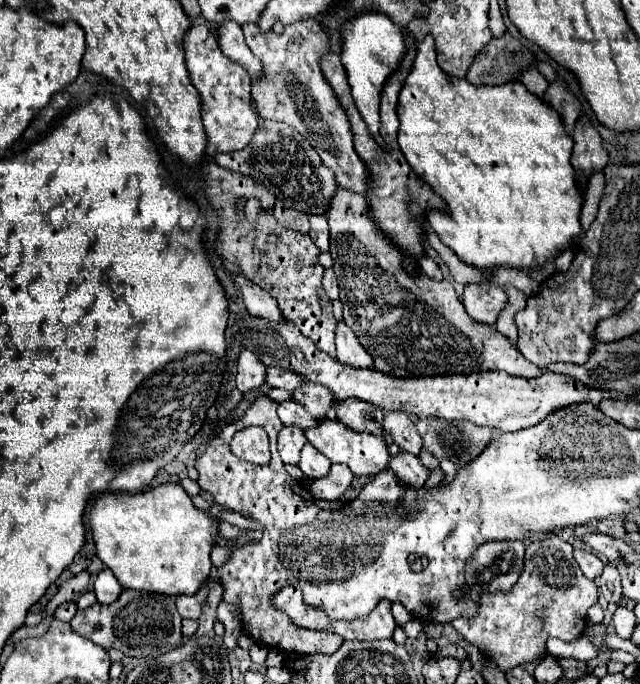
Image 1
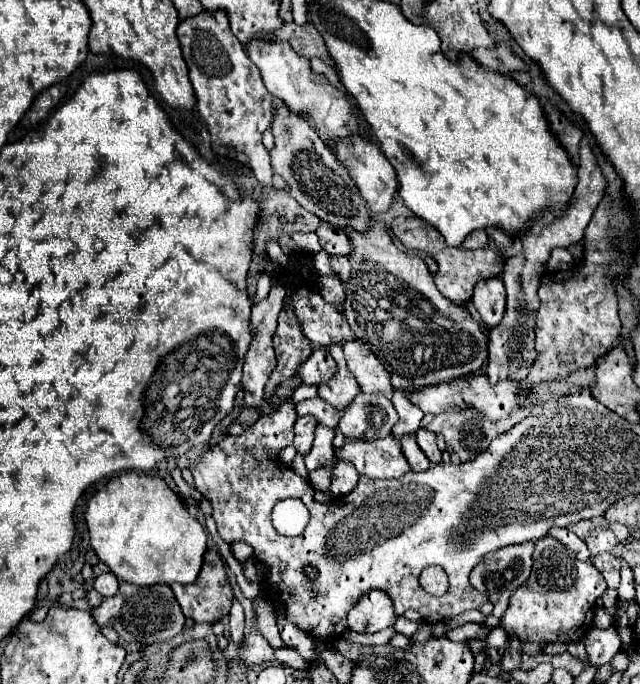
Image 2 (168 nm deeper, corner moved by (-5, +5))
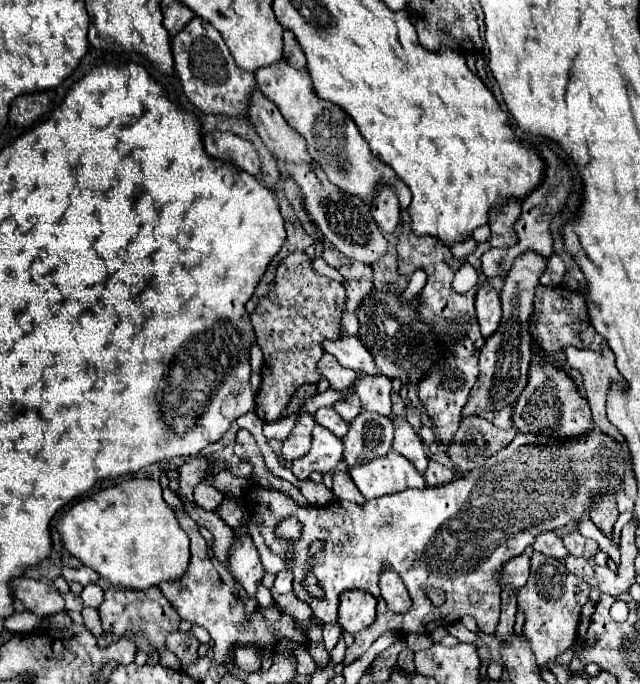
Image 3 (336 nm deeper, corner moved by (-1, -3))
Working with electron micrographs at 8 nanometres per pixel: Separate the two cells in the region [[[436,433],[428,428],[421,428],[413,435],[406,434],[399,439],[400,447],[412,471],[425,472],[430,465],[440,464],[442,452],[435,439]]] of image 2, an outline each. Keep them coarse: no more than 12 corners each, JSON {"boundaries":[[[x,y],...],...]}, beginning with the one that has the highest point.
{"boundaries":[[[419,427],[414,435],[431,465],[440,464],[442,452],[436,433]],[[406,434],[399,443],[412,471],[425,472],[428,460],[415,435]]]}

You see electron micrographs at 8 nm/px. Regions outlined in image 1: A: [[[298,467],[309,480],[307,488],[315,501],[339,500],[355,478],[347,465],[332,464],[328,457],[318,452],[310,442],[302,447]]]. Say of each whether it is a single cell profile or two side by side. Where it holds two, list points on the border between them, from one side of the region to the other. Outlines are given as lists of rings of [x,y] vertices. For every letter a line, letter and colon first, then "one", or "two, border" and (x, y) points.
A: two, border (333, 464), (324, 476), (309, 480)

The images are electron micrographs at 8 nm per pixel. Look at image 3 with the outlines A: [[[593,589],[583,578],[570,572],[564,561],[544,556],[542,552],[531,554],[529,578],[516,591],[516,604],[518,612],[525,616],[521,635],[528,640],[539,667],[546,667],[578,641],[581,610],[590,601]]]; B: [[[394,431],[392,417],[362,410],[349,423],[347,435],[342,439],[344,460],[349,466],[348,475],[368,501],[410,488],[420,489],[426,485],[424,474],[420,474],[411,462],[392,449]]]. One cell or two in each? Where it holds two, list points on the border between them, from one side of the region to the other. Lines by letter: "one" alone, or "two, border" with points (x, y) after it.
A: one
B: two, border (391, 448), (382, 456), (374, 457), (349, 467)

